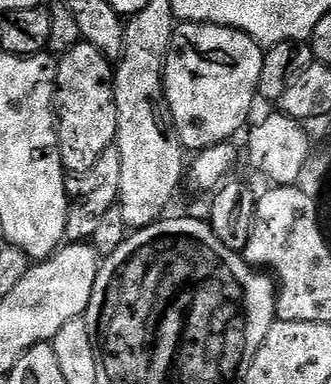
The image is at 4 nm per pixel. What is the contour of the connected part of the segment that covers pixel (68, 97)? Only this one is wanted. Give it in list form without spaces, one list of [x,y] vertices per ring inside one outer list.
[[[88,42],[77,43],[56,63],[56,126],[62,165],[67,172],[85,176],[93,172],[102,155],[115,146],[115,68]]]

